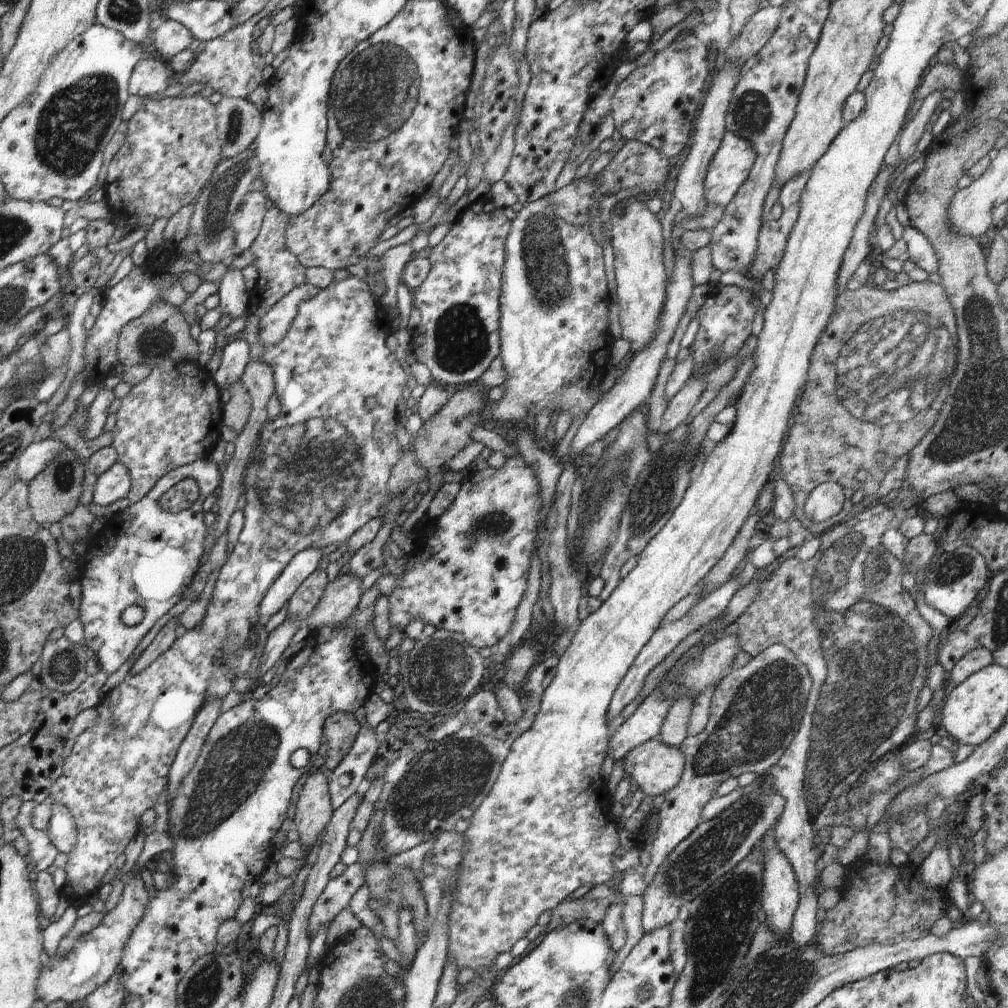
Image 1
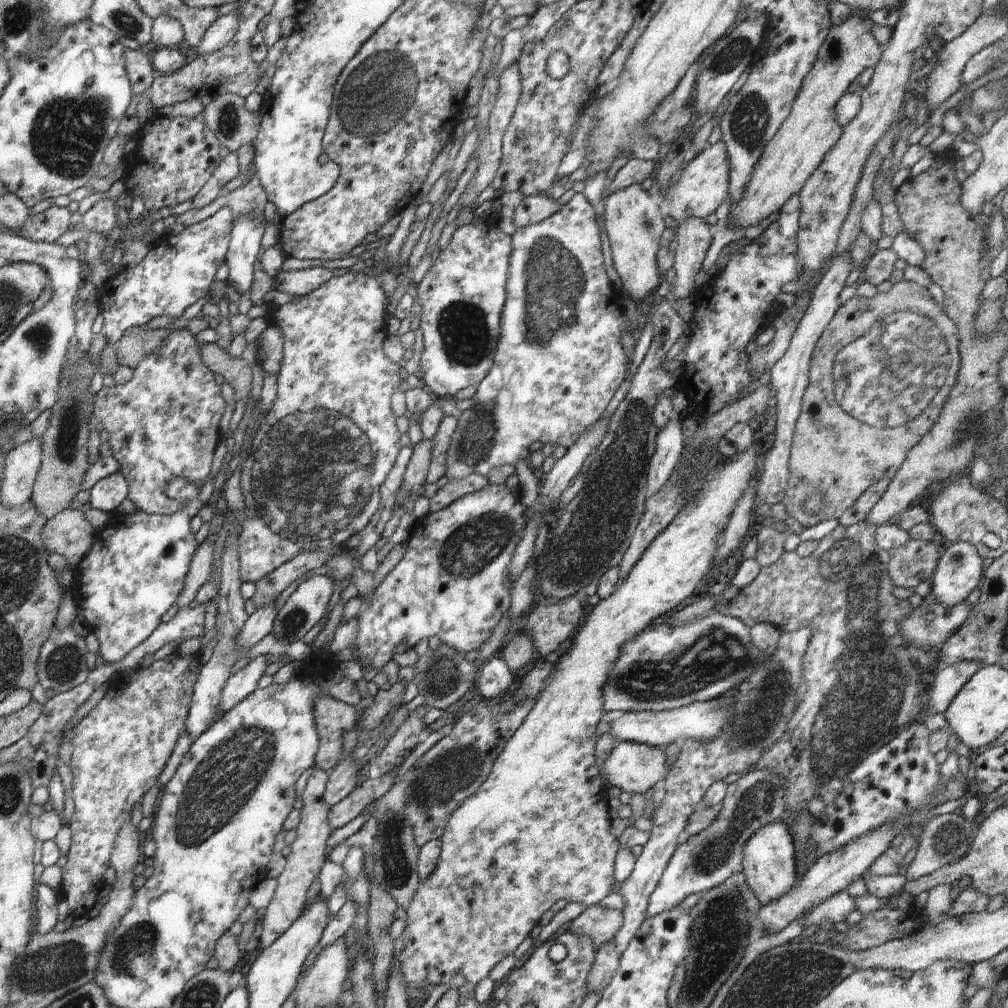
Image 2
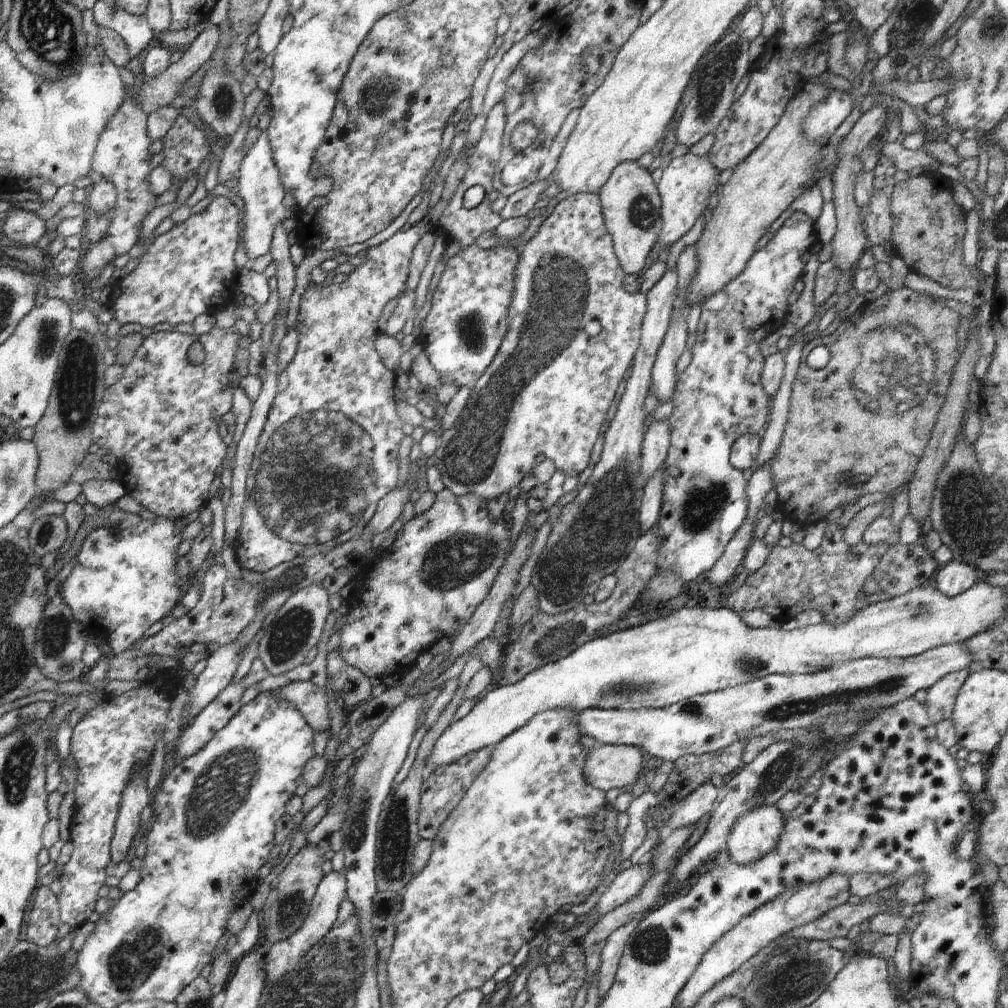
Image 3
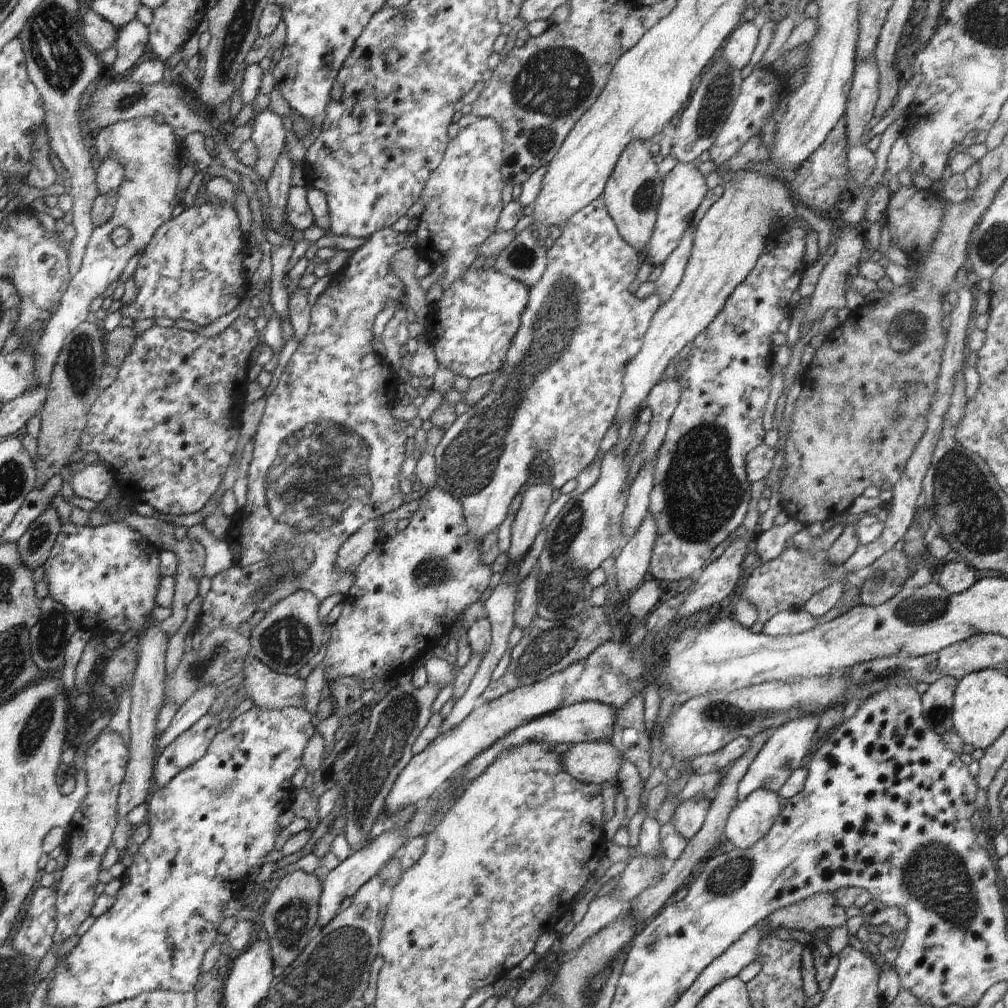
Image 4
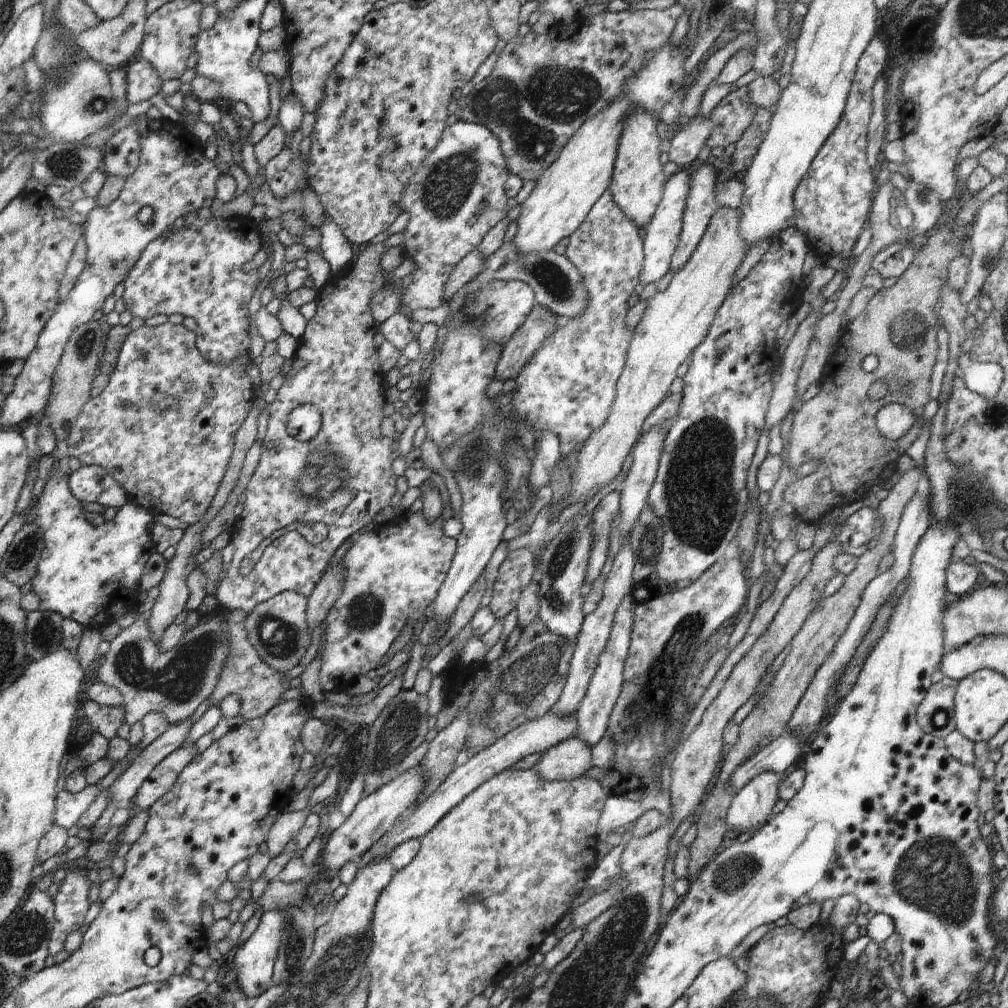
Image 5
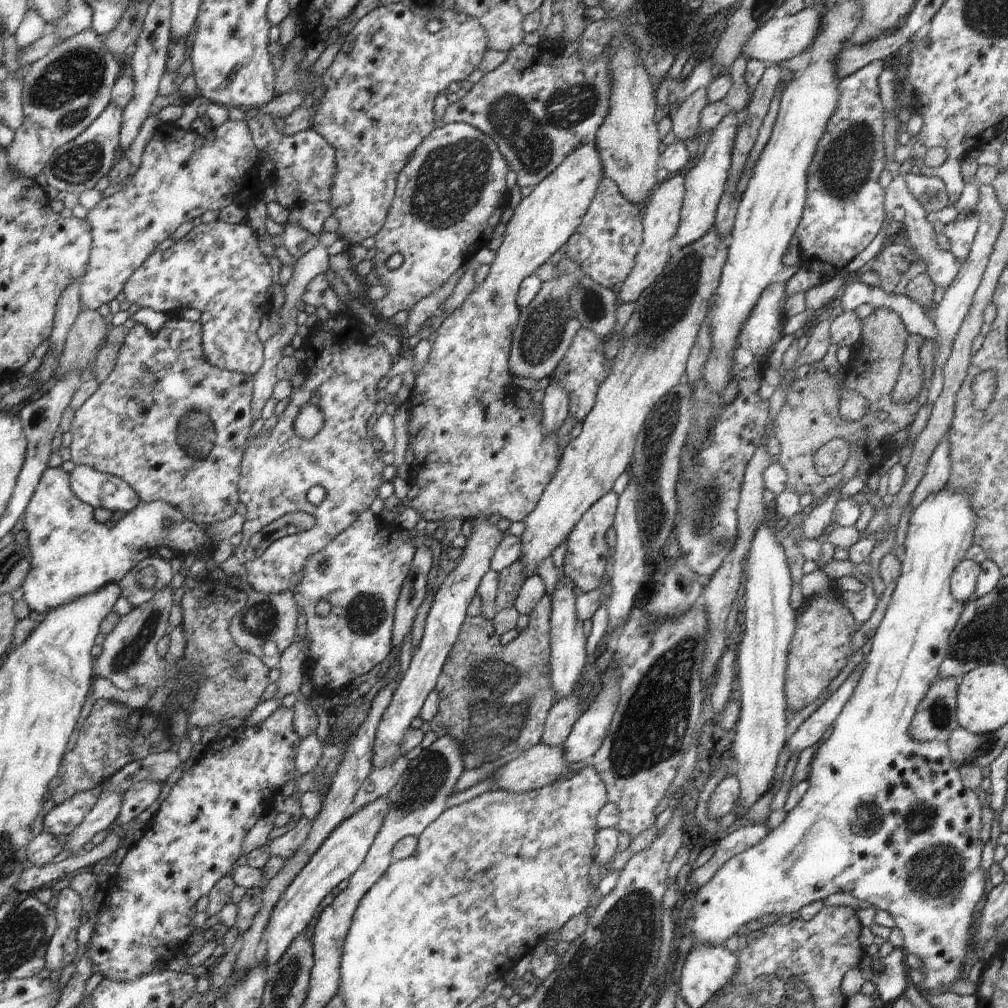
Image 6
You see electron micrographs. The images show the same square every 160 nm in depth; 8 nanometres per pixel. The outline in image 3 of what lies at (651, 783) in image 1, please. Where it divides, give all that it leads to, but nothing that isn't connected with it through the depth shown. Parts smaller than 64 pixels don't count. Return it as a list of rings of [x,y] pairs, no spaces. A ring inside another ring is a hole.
[[[603,743],[596,744],[589,750],[582,770],[584,770],[584,780],[602,792],[635,785],[640,775],[645,772],[645,768],[642,766],[642,752],[638,748],[630,745],[604,745]]]

